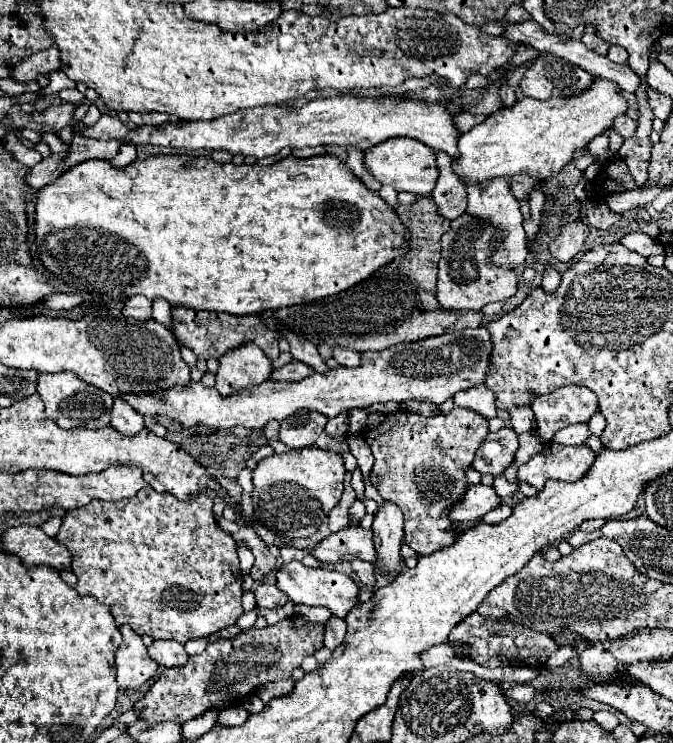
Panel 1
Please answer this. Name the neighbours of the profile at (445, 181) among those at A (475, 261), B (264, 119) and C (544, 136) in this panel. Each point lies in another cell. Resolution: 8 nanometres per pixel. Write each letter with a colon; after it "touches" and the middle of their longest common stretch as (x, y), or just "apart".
A: touches (459, 216)
B: touches (443, 152)
C: touches (456, 175)

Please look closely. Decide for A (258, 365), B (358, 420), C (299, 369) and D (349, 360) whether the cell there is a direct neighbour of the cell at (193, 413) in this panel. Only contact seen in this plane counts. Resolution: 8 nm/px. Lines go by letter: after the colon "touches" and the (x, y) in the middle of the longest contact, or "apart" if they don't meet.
A: touches (238, 389)
B: touches (357, 407)
C: touches (291, 381)
D: touches (353, 367)

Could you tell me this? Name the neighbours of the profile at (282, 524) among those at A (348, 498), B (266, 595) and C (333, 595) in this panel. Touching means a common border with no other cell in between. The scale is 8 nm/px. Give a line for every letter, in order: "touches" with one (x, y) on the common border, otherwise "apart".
A: touches (340, 496)
B: apart
C: apart

